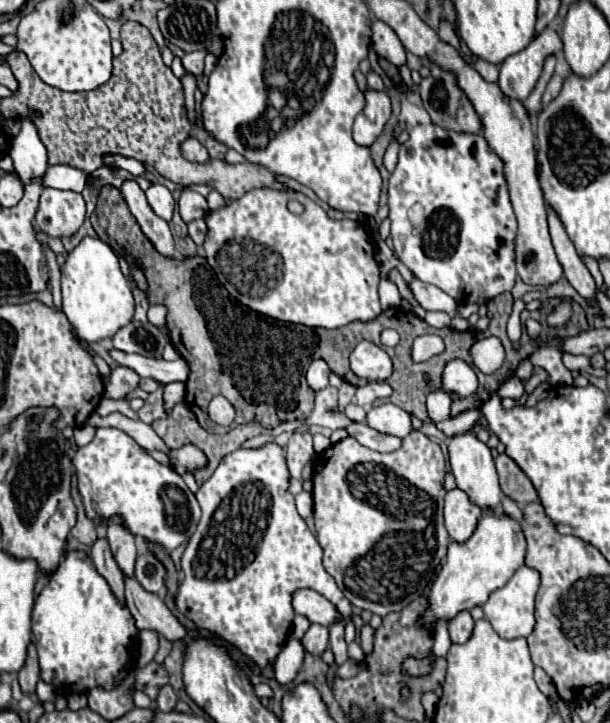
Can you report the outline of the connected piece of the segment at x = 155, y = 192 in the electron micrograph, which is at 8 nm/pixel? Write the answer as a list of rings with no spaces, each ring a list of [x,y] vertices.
[[[159,183],[151,185],[147,191],[147,201],[151,205],[151,209],[155,211],[155,215],[159,215],[161,219],[165,219],[167,223],[173,219],[173,207],[175,207],[175,199],[171,195],[171,191]]]

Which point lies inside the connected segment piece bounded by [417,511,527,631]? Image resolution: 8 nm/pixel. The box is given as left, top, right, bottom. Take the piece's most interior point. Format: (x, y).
(485, 562)

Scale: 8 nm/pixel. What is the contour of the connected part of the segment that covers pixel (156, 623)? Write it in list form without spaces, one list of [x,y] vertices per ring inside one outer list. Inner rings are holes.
[[[125,577],[125,599],[127,609],[131,611],[135,619],[135,627],[139,631],[155,631],[159,637],[171,641],[171,643],[183,643],[183,649],[187,647],[187,631],[177,621],[177,617],[167,609],[167,605],[161,601],[159,595],[147,593],[137,579]]]

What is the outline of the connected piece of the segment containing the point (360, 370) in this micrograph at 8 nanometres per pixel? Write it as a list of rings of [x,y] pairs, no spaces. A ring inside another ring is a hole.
[[[361,343],[351,353],[351,369],[361,379],[385,381],[391,375],[391,359],[381,347],[373,343]]]

